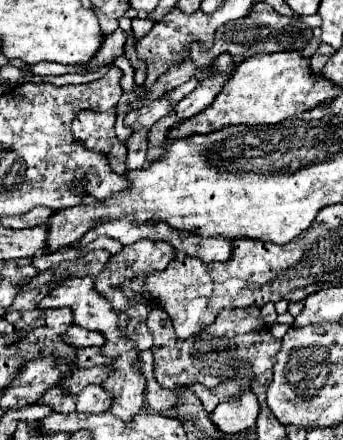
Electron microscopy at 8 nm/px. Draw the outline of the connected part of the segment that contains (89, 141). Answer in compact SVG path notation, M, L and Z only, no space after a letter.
M79 112L73 122L73 136L93 152L105 154L113 172L125 174L127 146L115 136L113 112Z

